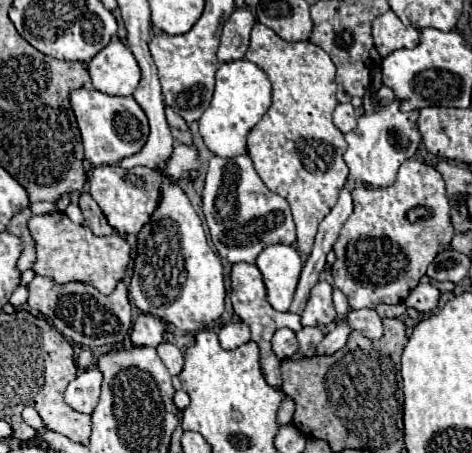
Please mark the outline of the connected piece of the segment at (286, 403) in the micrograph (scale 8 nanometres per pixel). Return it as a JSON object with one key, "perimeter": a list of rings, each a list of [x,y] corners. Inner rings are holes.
{"perimeter":[[[286,395],[280,403],[280,409],[278,409],[278,425],[292,423],[292,413],[294,413],[294,399]]]}

